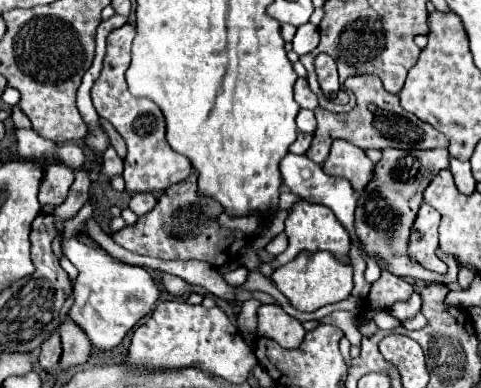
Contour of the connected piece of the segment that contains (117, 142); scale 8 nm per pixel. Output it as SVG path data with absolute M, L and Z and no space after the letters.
M101 118L99 122L101 122L101 128L105 128L105 134L109 136L109 142L111 142L111 146L117 150L119 158L125 158L127 150L125 150L125 142L123 142L123 138L117 134L117 130L111 126L111 122L107 122L105 118Z

